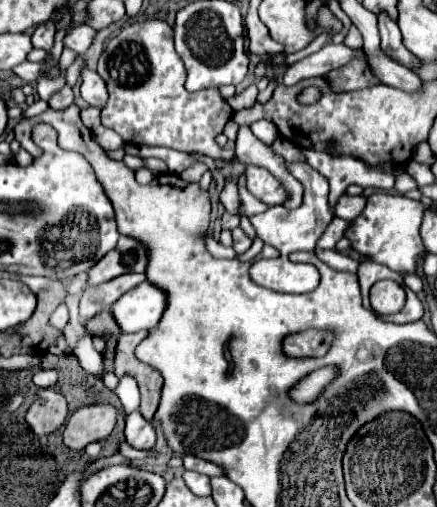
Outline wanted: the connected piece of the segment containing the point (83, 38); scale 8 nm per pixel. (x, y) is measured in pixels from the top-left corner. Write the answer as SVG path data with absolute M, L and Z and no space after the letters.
M80 25L80 27L76 27L72 33L68 33L68 35L64 37L64 45L70 47L72 51L76 51L78 55L84 55L86 49L92 45L96 33L98 33L98 31L96 31L94 27L90 27L90 25Z

